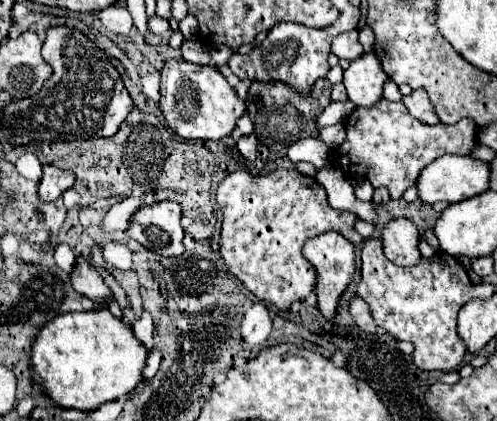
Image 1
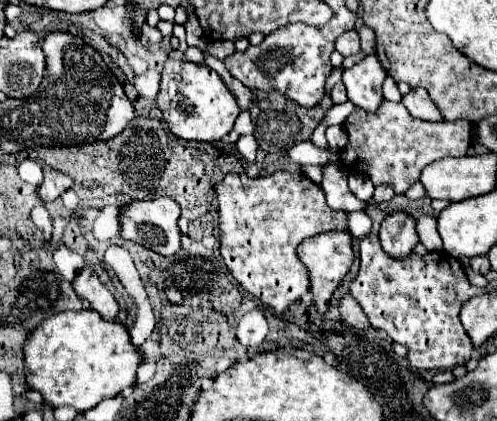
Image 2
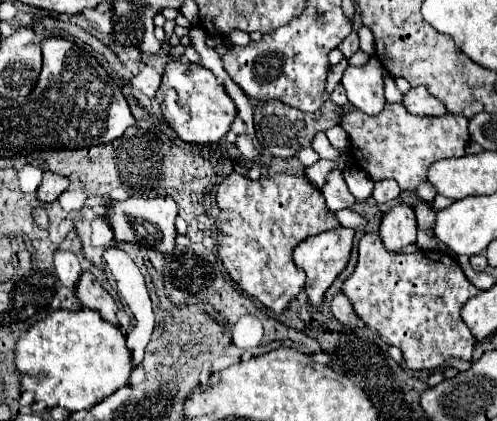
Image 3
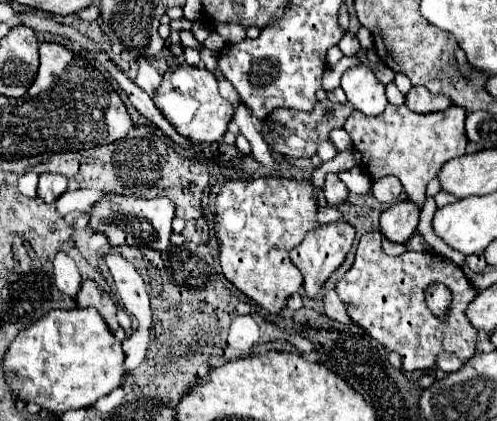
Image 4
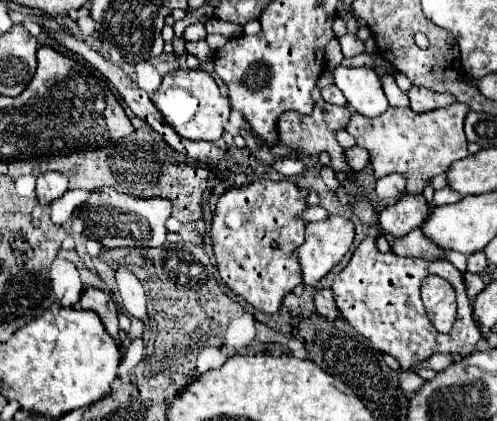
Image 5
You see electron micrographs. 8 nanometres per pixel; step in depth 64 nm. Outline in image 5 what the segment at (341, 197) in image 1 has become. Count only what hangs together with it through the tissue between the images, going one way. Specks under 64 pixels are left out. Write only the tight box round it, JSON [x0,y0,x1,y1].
[320,166,338,192]

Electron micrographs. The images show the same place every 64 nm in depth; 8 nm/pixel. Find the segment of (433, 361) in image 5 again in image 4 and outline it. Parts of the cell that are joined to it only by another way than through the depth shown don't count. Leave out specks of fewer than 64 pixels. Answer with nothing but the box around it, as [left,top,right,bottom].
[434,354,462,372]

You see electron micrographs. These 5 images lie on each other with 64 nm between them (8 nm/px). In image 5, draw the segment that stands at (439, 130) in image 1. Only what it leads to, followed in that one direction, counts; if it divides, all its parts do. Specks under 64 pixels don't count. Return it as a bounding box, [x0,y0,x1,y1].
[348,104,470,194]

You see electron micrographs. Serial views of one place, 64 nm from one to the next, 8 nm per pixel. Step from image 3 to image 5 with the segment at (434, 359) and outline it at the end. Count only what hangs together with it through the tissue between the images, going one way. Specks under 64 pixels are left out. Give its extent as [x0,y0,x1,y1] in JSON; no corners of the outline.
[332,238,480,370]

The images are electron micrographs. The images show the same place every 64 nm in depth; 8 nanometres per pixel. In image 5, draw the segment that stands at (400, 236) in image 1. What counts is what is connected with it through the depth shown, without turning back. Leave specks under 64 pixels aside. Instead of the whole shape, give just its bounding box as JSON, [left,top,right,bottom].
[380,194,428,236]

